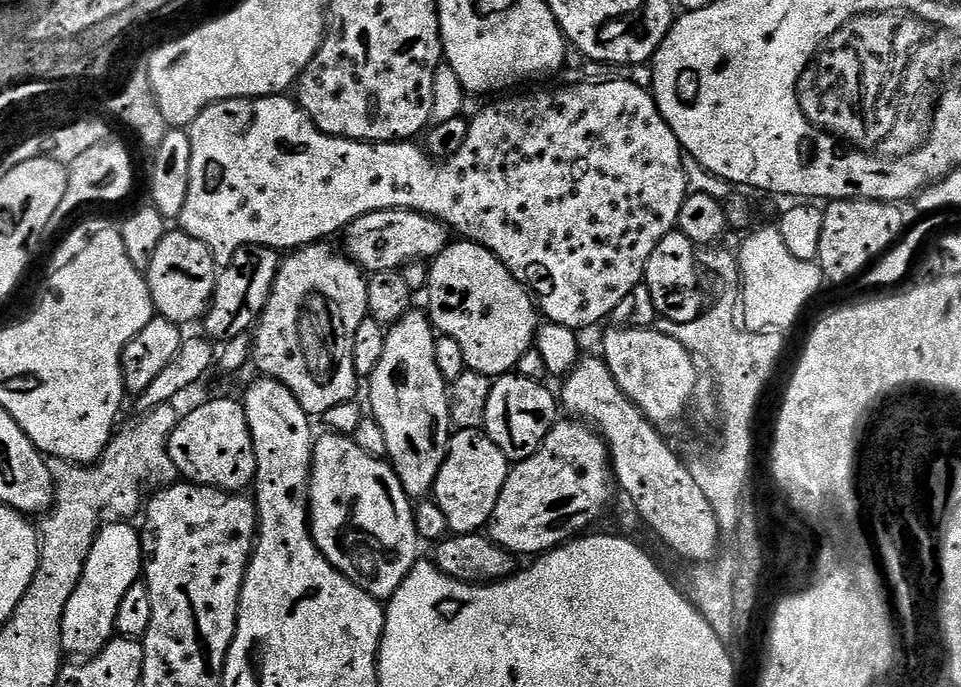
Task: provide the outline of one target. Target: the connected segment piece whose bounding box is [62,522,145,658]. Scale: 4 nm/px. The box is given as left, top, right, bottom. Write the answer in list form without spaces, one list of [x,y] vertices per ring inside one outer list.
[[[108,522],[96,533],[96,541],[86,558],[82,578],[66,606],[62,622],[62,650],[74,658],[91,658],[101,651],[115,635],[118,606],[127,590],[141,579],[144,567],[144,547],[140,545],[139,531],[128,522]]]

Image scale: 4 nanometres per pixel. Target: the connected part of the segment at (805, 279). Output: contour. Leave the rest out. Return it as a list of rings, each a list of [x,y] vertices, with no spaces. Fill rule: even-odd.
[[[779,227],[758,228],[748,234],[753,236],[746,237],[738,251],[746,326],[751,332],[785,330],[799,318],[800,311],[811,302],[812,295],[822,285],[820,265],[794,258],[794,254],[786,250],[786,242],[782,242]]]

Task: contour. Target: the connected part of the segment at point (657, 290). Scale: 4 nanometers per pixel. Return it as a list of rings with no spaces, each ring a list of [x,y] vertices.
[[[674,230],[654,246],[650,262],[644,271],[644,284],[654,298],[654,306],[661,317],[665,316],[668,324],[694,322],[705,311],[704,296],[700,293],[700,276],[696,273],[697,245],[686,234]]]

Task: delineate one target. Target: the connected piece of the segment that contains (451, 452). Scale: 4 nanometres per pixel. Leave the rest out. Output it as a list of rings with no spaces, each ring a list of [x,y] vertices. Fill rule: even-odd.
[[[459,429],[449,439],[448,453],[434,485],[434,497],[453,533],[476,534],[491,521],[498,494],[502,494],[509,471],[510,461],[498,446],[494,446],[487,432]]]

